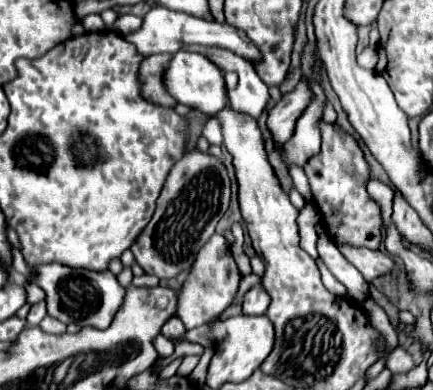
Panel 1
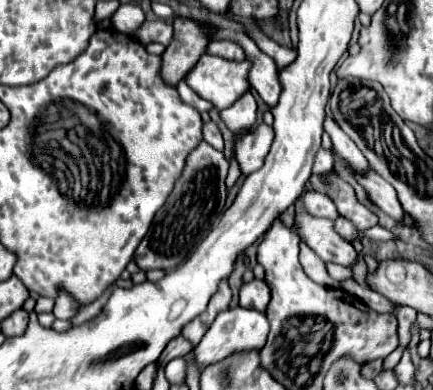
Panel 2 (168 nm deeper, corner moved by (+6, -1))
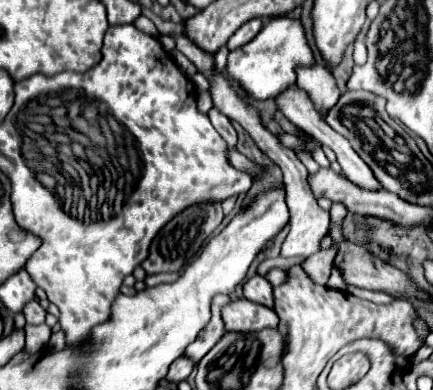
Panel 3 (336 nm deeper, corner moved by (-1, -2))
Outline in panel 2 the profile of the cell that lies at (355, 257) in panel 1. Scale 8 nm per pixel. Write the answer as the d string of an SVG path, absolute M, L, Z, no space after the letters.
M299 199L295 201L295 213L297 213L295 221L299 225L299 235L325 263L339 263L347 267L353 267L357 263L359 253L349 241L345 241L339 233L335 233L331 219L309 215Z

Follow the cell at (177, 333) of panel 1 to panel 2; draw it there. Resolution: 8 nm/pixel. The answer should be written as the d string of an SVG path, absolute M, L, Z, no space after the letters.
M179 335L177 339L171 339L171 341L167 343L167 347L165 347L163 355L161 355L161 363L167 365L173 357L183 357L183 355L187 355L191 349L193 349L193 345L191 345L183 335Z

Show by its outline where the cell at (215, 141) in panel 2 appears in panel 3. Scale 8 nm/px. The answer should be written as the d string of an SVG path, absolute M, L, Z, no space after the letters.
M212 108L212 110L208 112L208 118L210 118L212 126L216 128L216 132L228 142L228 146L234 148L234 146L236 146L236 130L232 128L232 122L230 122L220 110L216 110L216 108Z

